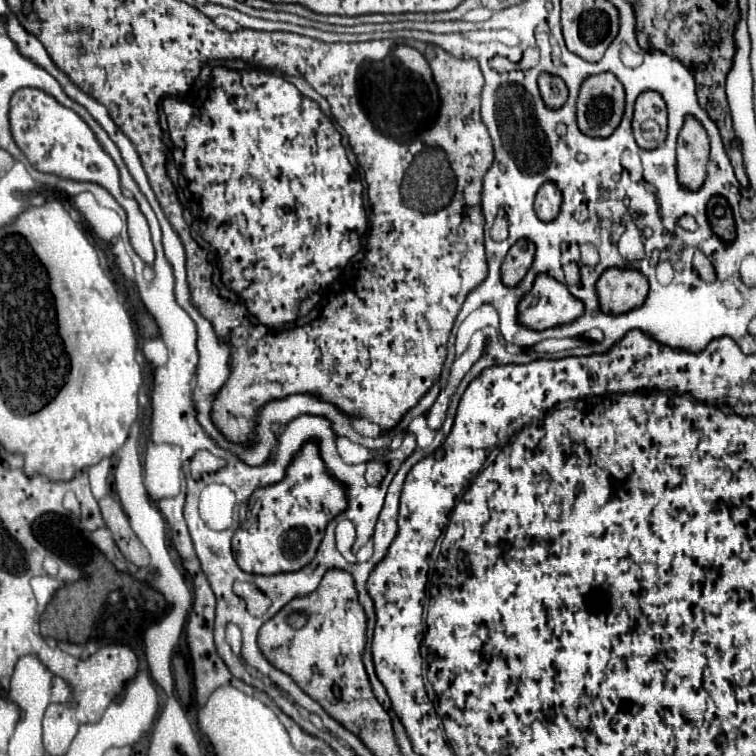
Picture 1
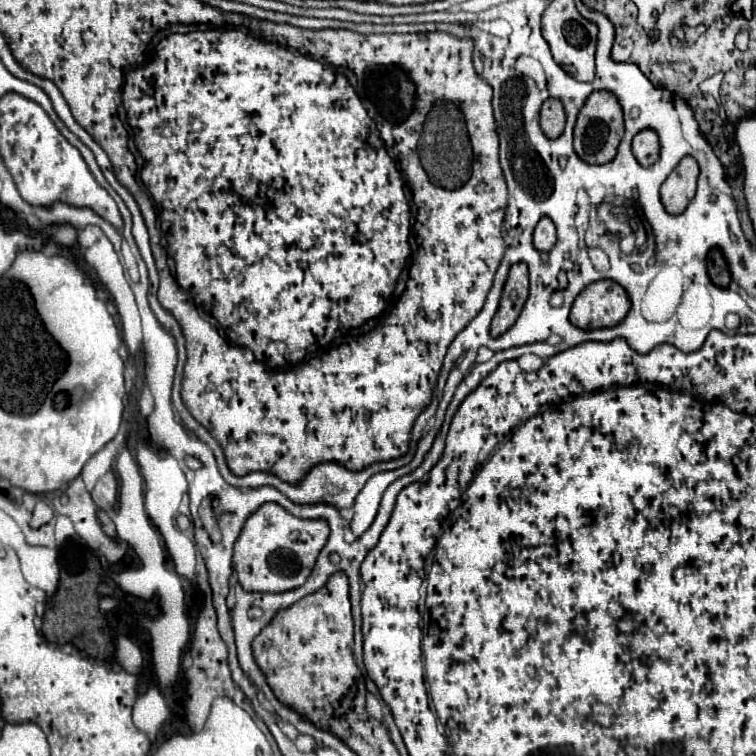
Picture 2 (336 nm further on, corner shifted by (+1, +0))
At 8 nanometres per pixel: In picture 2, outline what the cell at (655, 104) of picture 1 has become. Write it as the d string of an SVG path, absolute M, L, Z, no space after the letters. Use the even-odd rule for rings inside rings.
M642 129L640 133L636 133L632 139L632 153L638 159L638 163L644 167L656 163L660 155L658 135L652 129Z

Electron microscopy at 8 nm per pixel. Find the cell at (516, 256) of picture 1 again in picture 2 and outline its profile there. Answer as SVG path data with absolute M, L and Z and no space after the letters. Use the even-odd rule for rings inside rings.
M516 263L510 267L506 285L502 289L500 307L492 319L492 327L490 327L492 337L502 335L514 325L526 299L528 299L528 267L526 263Z

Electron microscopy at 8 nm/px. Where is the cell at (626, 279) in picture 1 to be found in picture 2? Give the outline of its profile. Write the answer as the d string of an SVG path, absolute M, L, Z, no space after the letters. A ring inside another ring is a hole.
M600 279L576 297L570 321L580 329L614 327L626 317L630 305L630 297L622 285L610 279Z

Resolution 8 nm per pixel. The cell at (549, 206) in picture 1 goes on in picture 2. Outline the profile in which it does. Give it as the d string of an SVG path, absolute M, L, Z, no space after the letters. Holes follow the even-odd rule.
M542 217L534 229L534 245L538 251L550 251L556 243L556 227L550 217Z

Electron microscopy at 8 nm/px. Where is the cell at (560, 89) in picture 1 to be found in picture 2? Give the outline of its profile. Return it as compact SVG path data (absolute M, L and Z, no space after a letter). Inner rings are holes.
M546 99L542 103L542 109L540 109L540 127L542 131L546 133L546 137L554 139L558 137L562 131L564 131L564 105L560 99Z

